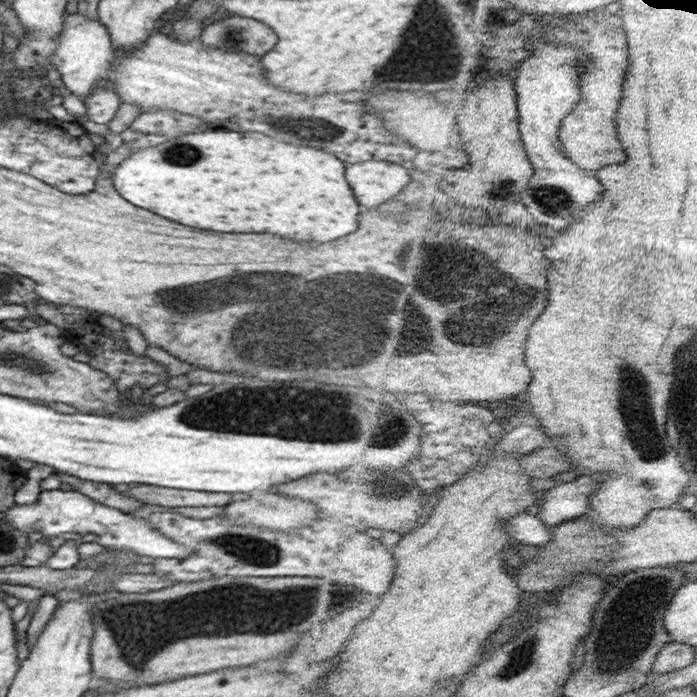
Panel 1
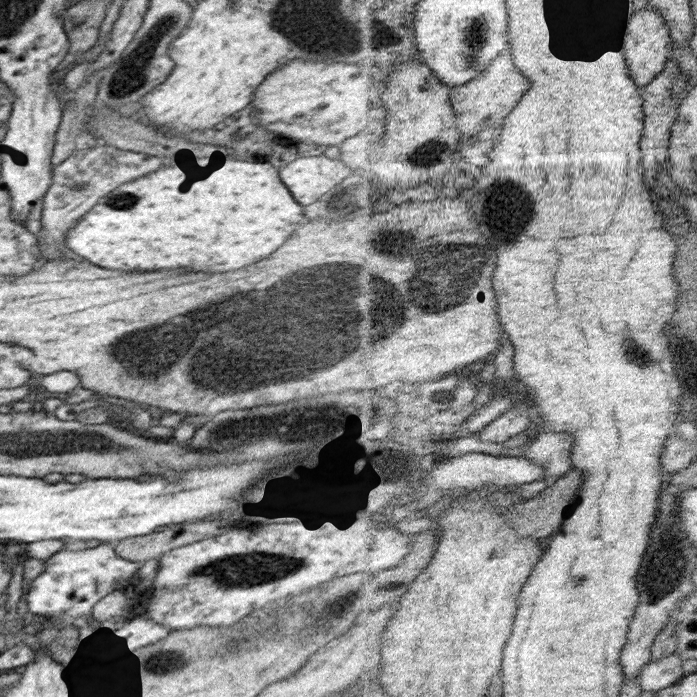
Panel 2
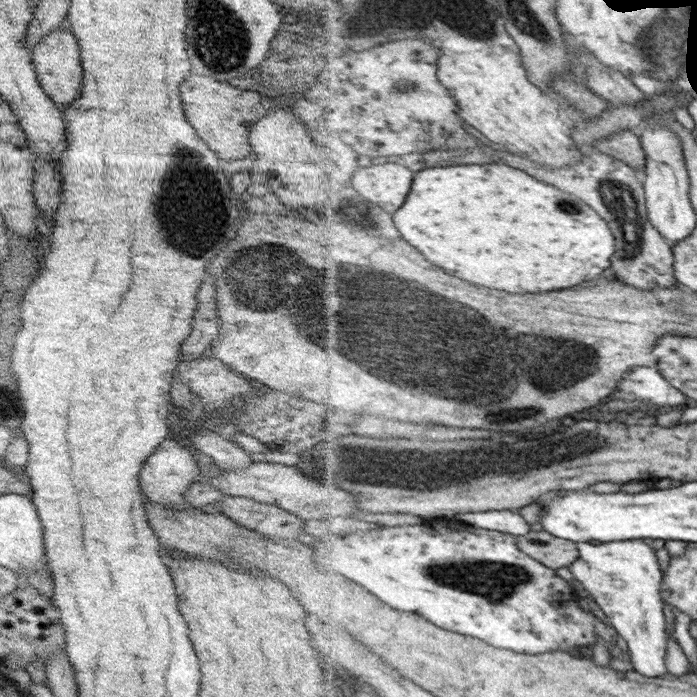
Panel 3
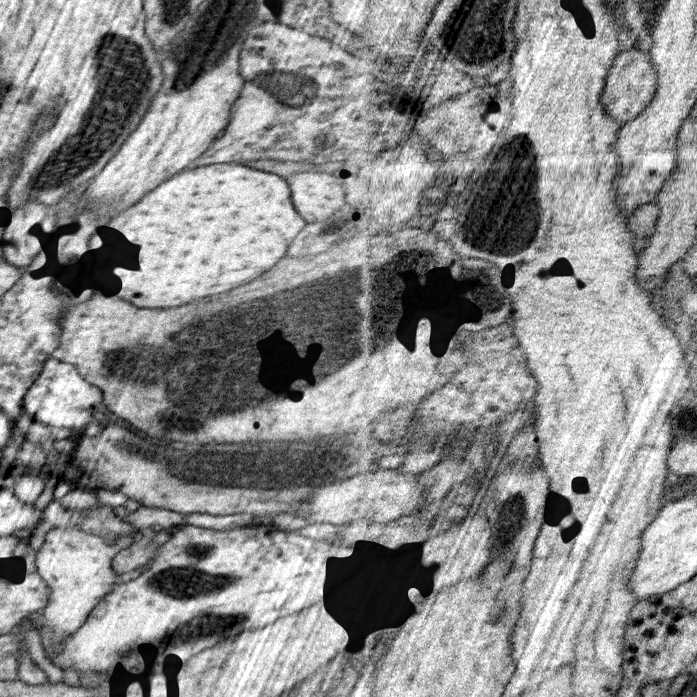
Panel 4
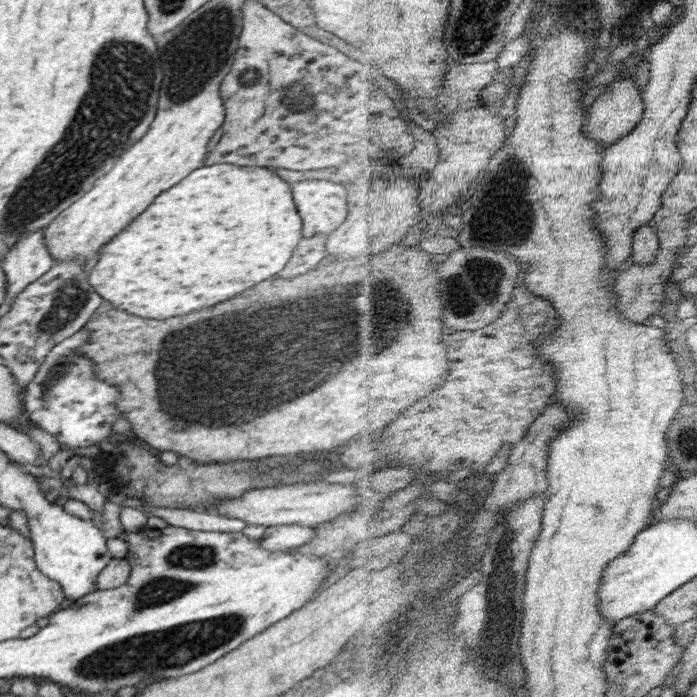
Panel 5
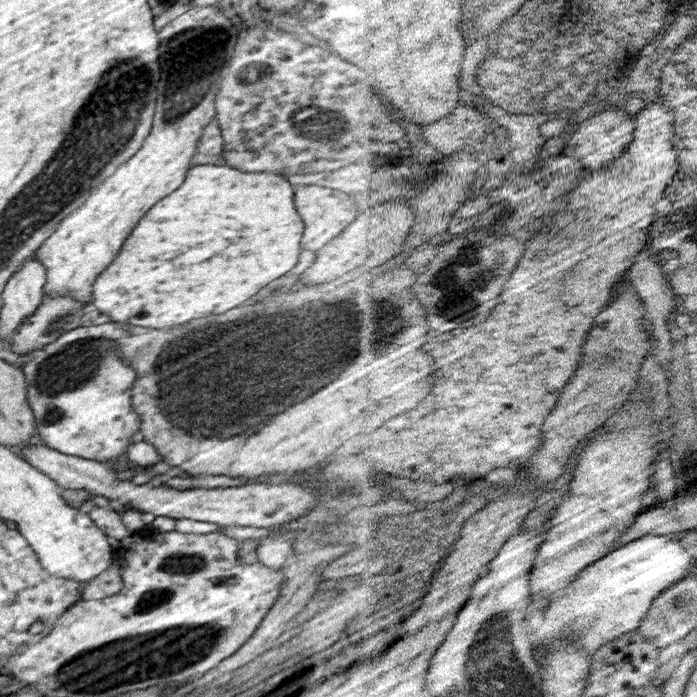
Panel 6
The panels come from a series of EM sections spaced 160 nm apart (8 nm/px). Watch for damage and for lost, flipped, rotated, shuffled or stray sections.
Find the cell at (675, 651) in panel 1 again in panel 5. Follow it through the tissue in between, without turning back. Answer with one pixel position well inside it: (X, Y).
(680, 608)

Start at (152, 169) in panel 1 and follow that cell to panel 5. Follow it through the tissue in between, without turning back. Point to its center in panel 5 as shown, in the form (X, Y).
(227, 227)

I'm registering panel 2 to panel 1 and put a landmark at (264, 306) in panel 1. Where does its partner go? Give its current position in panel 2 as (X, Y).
(234, 322)

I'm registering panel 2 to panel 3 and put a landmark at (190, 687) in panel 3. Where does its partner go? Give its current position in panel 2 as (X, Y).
(506, 687)

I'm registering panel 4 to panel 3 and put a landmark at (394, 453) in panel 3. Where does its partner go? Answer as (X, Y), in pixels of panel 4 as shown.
(302, 453)

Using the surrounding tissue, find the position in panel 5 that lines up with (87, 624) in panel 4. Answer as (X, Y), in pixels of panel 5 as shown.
(87, 624)

